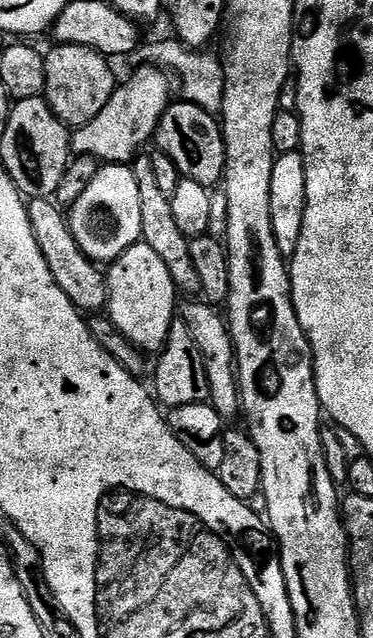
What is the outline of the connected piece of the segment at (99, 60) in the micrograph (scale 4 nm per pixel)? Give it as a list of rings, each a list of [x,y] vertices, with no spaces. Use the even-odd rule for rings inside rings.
[[[69,45],[55,46],[55,51],[51,55],[45,56],[46,60],[46,89],[44,98],[49,103],[63,123],[71,128],[77,129],[85,125],[88,121],[92,121],[92,117],[96,117],[96,113],[100,113],[100,109],[104,109],[104,105],[108,105],[108,101],[112,97],[116,86],[116,78],[110,72],[107,56],[98,54],[90,47],[72,47]]]

